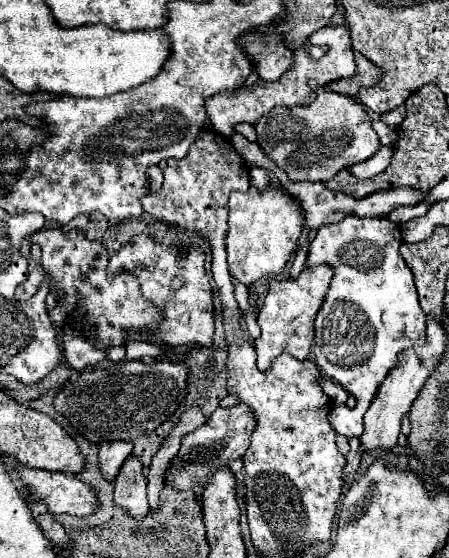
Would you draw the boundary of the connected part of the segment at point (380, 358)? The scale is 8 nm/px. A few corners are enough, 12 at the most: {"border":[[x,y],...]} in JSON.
{"border":[[386,216],[326,224],[306,264],[334,268],[318,368],[364,414],[426,314]]}

